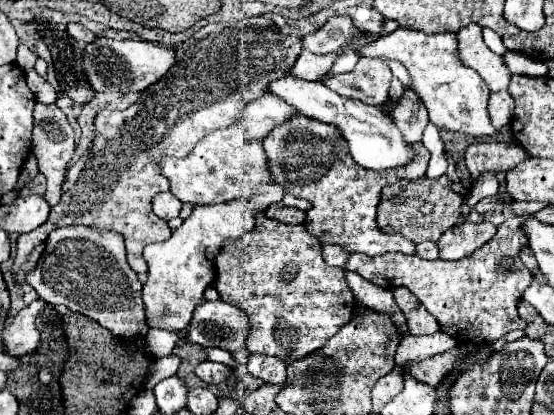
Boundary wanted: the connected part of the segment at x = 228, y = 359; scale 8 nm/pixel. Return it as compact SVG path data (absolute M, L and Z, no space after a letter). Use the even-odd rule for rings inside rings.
M202 348L202 350L206 352L208 360L224 362L224 364L228 364L228 366L234 366L234 368L236 368L236 360L232 358L232 354L230 354L230 352L226 352L226 350L222 350L222 348Z

